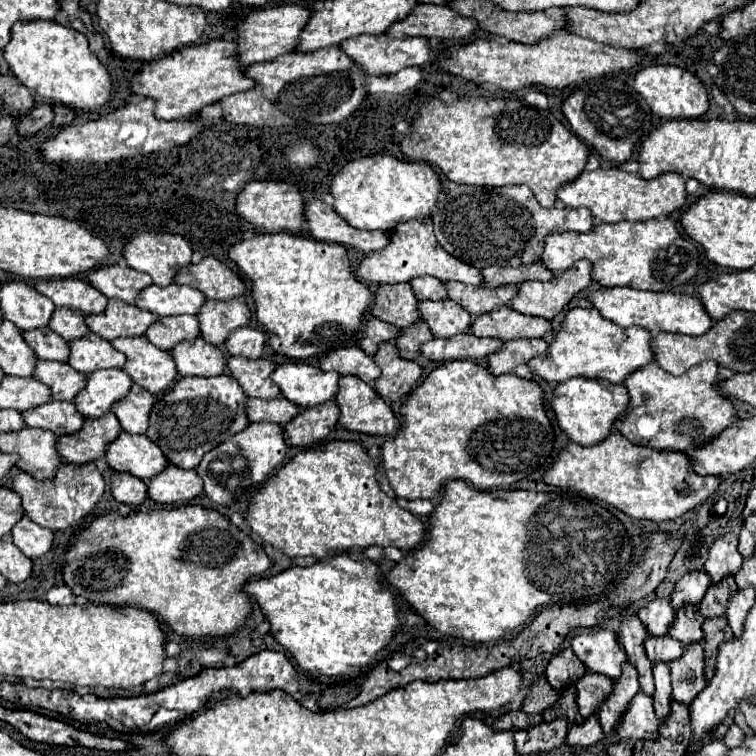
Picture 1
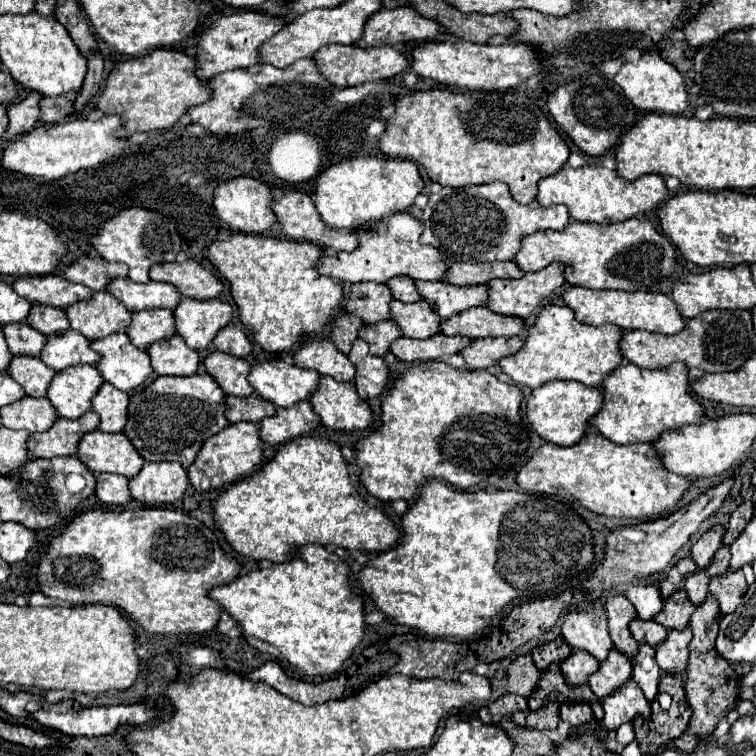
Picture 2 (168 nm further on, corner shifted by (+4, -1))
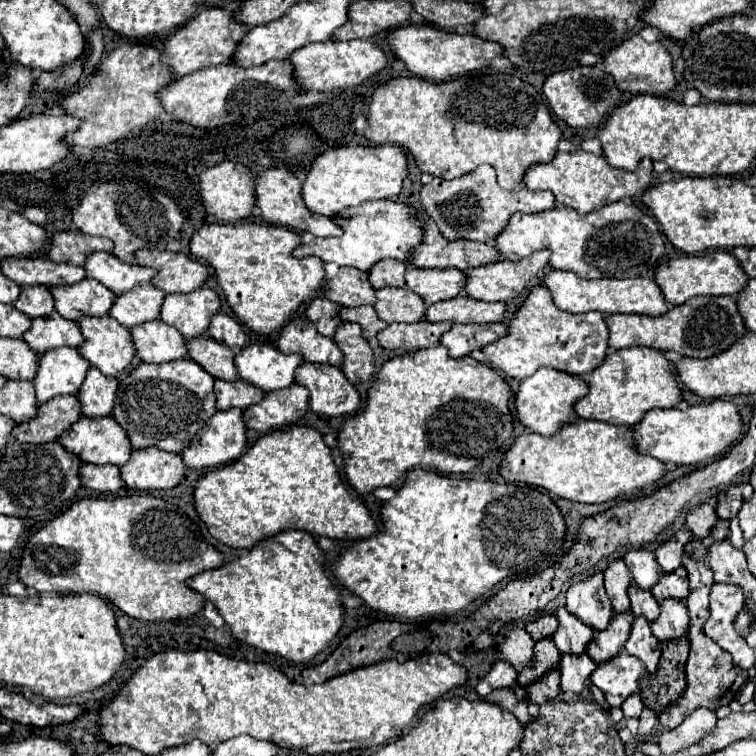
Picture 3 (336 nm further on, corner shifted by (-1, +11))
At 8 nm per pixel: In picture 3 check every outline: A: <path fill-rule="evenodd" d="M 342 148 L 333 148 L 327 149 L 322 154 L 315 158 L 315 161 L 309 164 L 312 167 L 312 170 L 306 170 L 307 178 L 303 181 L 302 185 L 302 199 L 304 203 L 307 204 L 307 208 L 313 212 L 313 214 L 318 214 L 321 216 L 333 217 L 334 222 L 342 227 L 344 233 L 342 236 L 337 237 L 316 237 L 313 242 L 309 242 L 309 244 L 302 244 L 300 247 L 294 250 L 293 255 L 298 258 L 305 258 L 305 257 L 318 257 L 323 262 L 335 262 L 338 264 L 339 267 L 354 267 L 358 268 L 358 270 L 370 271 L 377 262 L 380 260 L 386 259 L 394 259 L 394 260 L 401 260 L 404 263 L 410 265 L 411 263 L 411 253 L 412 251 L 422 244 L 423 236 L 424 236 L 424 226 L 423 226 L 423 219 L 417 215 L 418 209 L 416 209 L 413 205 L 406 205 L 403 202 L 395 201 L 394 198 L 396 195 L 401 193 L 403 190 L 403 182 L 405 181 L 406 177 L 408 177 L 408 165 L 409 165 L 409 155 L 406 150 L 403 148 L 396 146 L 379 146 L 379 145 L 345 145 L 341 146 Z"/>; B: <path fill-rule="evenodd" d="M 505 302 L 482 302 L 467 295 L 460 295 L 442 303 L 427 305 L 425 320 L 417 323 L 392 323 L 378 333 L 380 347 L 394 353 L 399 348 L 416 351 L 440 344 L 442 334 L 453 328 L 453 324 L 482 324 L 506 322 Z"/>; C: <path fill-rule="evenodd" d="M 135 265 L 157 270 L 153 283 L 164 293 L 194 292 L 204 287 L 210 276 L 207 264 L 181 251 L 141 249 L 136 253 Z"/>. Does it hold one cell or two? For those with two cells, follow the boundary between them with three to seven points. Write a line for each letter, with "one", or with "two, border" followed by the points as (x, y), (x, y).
A: two, border (393, 199), (382, 198), (372, 202), (362, 202), (356, 206), (346, 207), (332, 216)
B: two, border (425, 319), (434, 322), (446, 320), (453, 323)
C: one

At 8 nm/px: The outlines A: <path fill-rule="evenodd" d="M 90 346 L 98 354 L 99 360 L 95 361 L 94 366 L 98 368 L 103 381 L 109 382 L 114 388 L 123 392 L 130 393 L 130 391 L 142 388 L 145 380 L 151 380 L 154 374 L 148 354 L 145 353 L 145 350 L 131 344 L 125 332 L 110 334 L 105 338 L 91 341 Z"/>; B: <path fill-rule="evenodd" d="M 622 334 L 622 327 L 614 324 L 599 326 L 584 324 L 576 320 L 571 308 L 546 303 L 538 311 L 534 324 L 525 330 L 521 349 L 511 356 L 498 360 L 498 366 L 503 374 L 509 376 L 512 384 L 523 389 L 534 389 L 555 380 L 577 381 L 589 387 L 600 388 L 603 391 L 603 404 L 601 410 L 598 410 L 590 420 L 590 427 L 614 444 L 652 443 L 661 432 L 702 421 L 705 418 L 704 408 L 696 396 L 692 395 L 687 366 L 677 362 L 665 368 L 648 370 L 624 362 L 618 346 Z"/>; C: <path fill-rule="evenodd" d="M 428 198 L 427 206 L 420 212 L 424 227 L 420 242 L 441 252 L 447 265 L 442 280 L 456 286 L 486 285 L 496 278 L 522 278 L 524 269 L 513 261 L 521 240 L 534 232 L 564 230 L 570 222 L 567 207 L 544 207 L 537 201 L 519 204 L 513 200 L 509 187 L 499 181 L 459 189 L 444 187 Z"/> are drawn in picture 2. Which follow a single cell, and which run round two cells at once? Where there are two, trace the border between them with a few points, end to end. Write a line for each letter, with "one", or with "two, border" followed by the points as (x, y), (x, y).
A: one
B: two, border (623, 362), (601, 383), (600, 387)
C: two, border (444, 257), (457, 261), (512, 260)

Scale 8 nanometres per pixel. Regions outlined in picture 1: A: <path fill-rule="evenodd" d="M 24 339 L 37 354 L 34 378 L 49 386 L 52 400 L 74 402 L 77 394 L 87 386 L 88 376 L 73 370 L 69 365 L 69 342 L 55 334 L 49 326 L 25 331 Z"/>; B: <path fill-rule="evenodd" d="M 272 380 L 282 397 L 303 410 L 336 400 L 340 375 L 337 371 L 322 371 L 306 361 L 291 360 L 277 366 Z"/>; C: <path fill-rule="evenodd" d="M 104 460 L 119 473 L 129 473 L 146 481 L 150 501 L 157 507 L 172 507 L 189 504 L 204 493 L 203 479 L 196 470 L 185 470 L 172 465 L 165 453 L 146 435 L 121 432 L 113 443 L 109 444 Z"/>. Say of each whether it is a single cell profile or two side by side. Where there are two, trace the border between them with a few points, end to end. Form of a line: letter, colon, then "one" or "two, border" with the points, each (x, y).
A: two, border (38, 360), (53, 360), (67, 362)
B: one
C: two, border (172, 465), (167, 466), (146, 482)

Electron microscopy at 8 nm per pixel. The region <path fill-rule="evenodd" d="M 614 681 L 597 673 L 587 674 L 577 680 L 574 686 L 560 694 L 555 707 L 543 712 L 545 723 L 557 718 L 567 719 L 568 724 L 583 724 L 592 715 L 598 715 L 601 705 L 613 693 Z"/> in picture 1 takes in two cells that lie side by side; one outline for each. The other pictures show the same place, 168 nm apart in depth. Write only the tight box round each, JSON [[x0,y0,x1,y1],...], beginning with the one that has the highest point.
[[574,671,614,720],[542,686,584,724]]

